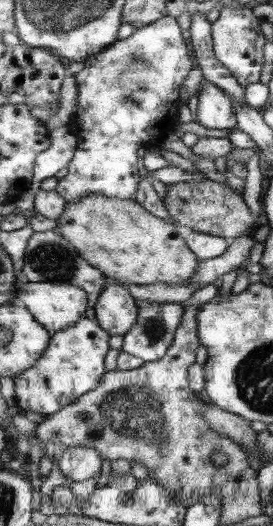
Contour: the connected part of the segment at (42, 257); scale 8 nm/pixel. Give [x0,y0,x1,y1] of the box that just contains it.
[21,230,110,307]

